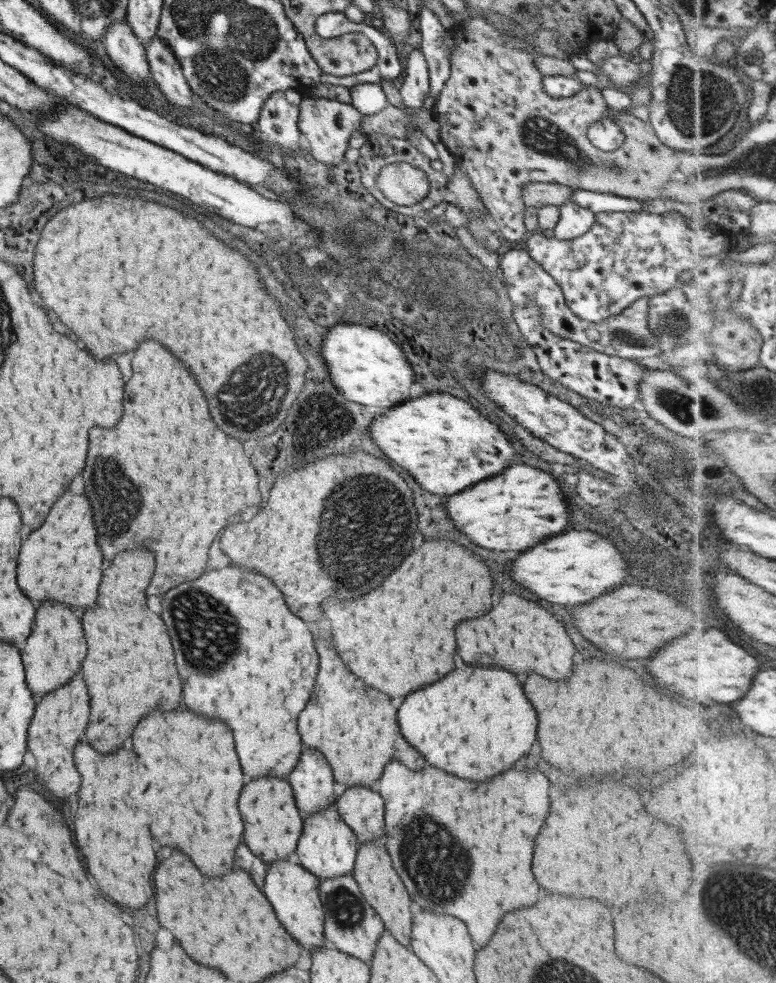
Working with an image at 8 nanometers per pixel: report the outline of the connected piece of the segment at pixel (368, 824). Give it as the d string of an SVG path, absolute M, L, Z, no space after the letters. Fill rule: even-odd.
M351 786L334 801L341 820L354 832L357 842L382 838L384 830L383 799L365 786Z

